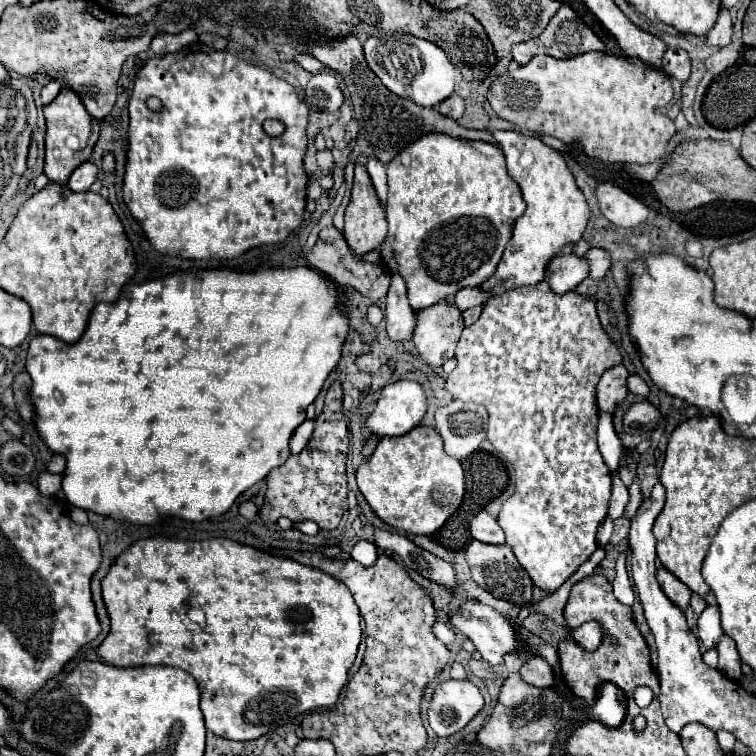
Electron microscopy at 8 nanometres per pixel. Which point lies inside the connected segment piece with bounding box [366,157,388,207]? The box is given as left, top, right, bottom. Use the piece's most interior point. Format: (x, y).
(377, 171)

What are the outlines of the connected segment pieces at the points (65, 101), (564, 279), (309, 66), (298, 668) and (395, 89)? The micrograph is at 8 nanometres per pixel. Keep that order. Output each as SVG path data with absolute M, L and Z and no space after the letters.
M63 87L56 99L44 107L44 117L46 117L46 159L44 159L44 175L50 181L56 181L60 185L66 185L70 173L82 165L84 161L88 161L92 157L92 149L98 141L98 133L100 133L100 125L98 121L94 121L90 117L80 97L68 89Z
M560 255L554 257L546 267L544 281L550 285L554 293L574 291L580 281L588 277L588 263L576 255Z
M300 53L298 55L298 63L306 69L306 71L310 71L310 73L314 73L314 71L328 71L328 67L324 67L318 59L314 59L312 55L304 55L304 53Z
M150 537L136 541L128 551L124 551L114 565L110 567L108 575L102 581L102 595L104 603L112 621L112 629L108 637L98 647L98 655L104 663L116 667L142 667L142 665L168 665L180 667L182 671L190 673L202 691L200 709L206 719L208 731L218 737L234 739L234 741L250 741L258 739L270 729L284 725L288 719L318 707L332 707L338 701L338 693L348 681L348 669L356 659L356 651L362 637L360 627L360 611L354 603L352 593L344 583L334 579L332 575L306 567L294 559L284 559L280 555L270 555L266 551L254 549L250 545L232 541L232 539L204 539L204 541L176 541L176 539L162 539Z
M396 33L382 39L370 37L364 43L364 55L370 69L398 97L410 99L422 107L436 107L454 93L454 65L450 57L434 43L412 35Z

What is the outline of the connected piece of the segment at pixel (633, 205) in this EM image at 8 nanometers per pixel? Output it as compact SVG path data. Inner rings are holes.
M600 181L596 185L596 199L606 219L618 227L636 227L646 221L650 213L644 203L608 181Z

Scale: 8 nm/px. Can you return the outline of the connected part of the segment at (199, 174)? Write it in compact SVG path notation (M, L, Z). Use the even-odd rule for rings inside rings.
M190 45L176 53L168 53L164 57L150 57L146 59L134 79L132 95L128 101L128 153L126 153L126 173L124 173L124 201L132 213L132 217L142 225L148 241L160 253L180 259L232 259L238 257L254 247L260 245L276 245L282 243L302 221L304 221L304 207L306 207L306 185L308 175L304 171L304 153L308 145L306 137L306 123L308 123L308 107L298 99L298 93L290 83L278 79L274 73L250 65L228 51L216 51L206 45ZM148 97L158 97L164 103L160 113L154 113L146 107ZM266 119L278 119L284 123L284 133L278 137L270 137L264 133L262 123Z

